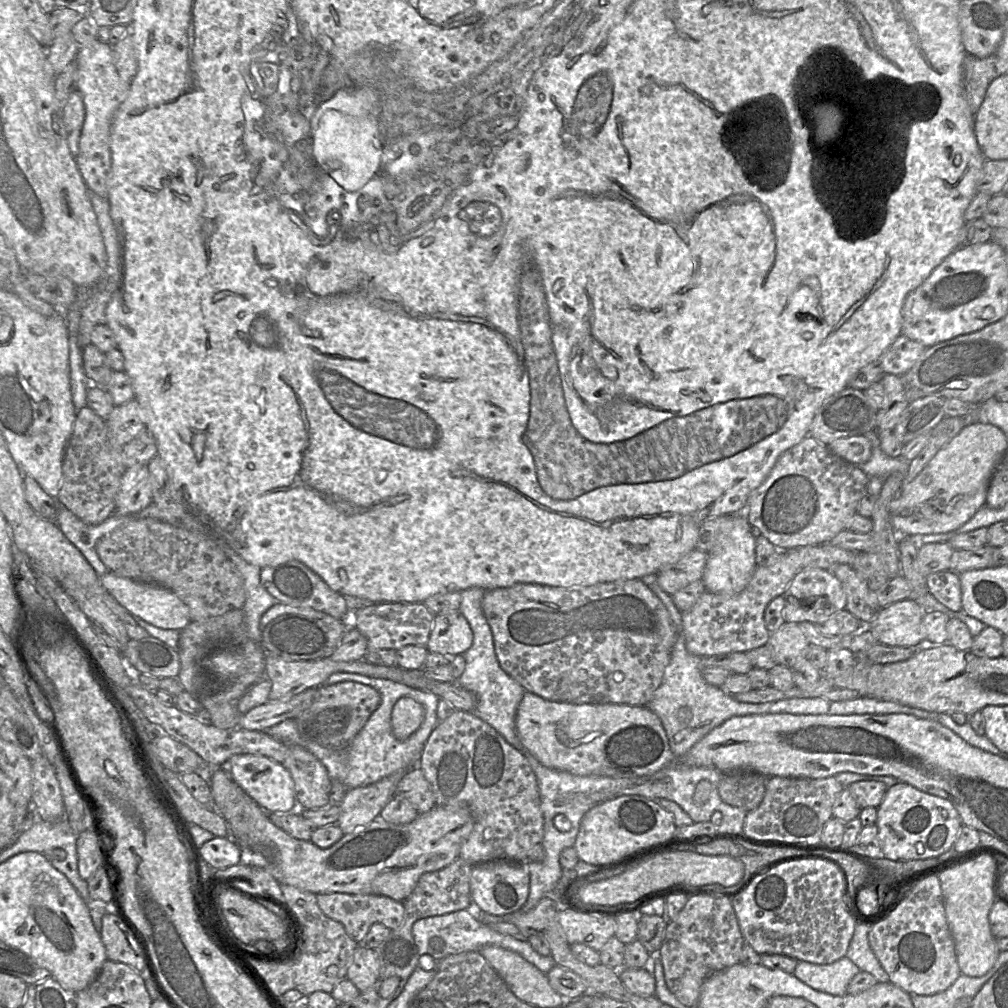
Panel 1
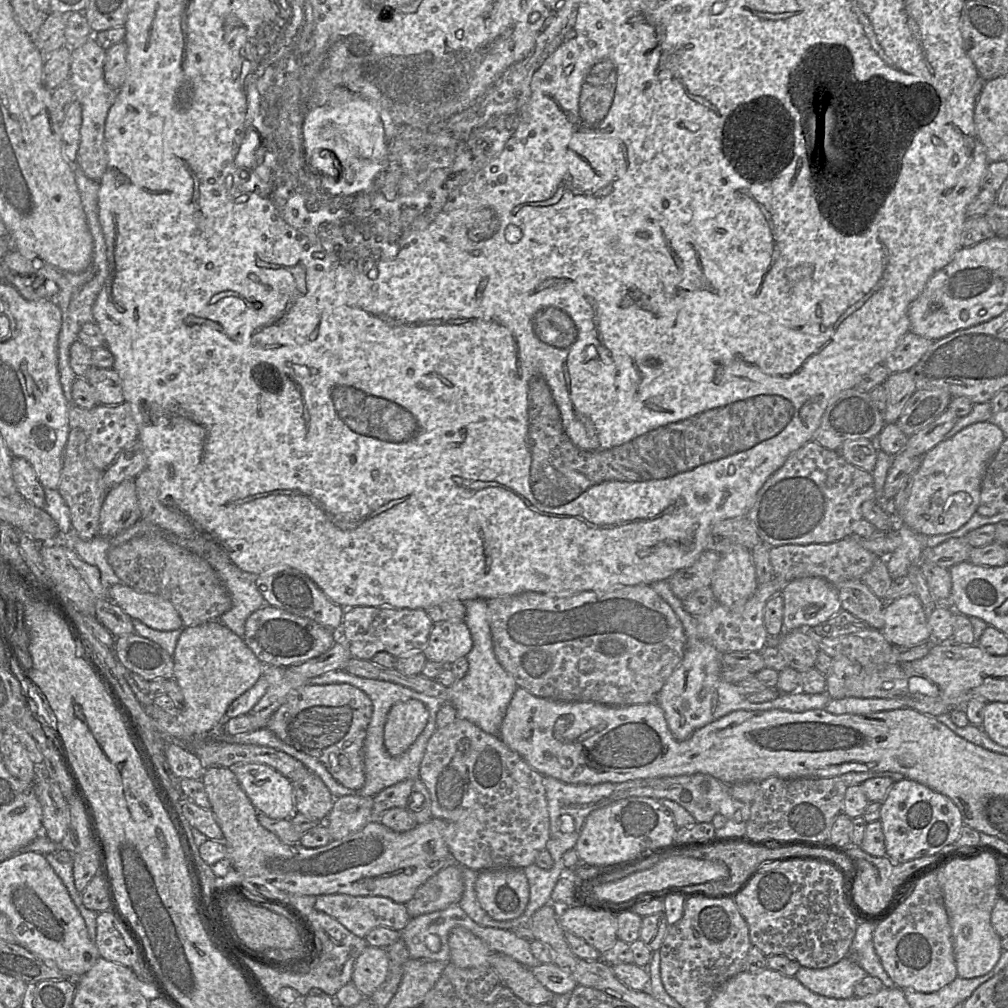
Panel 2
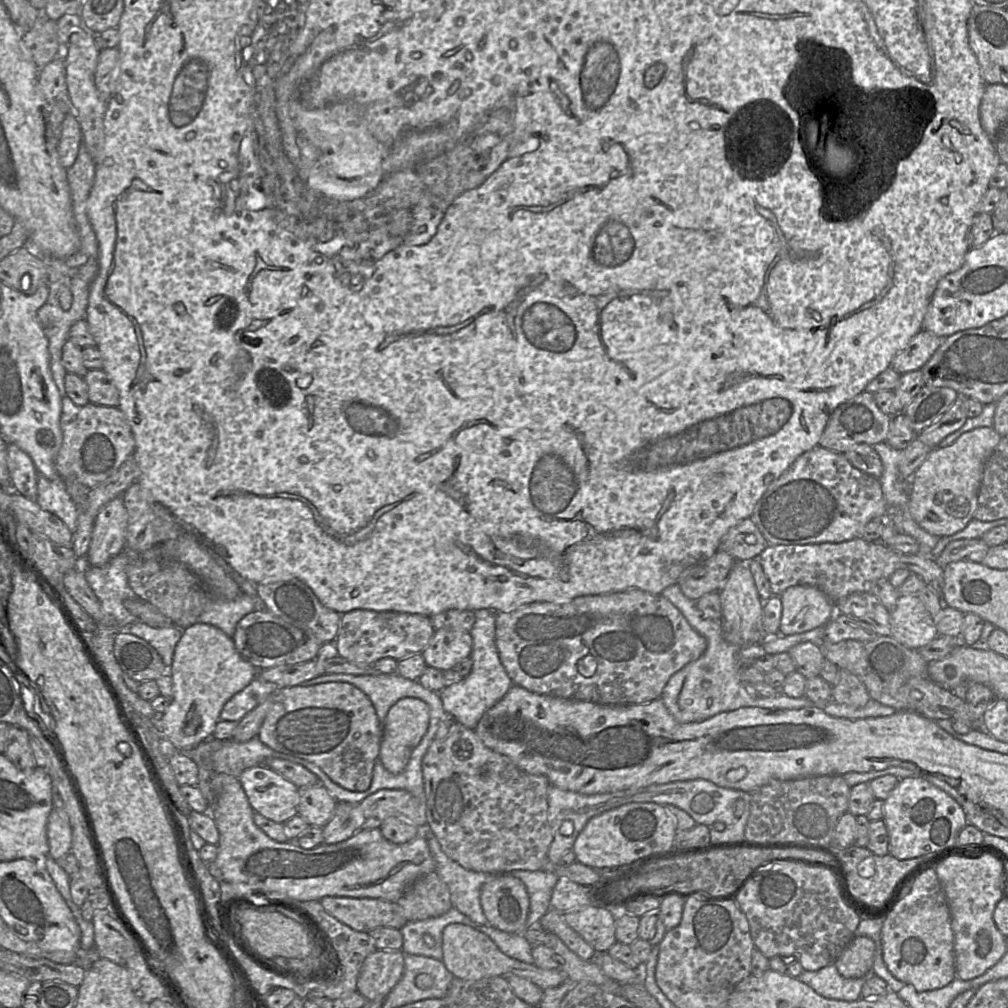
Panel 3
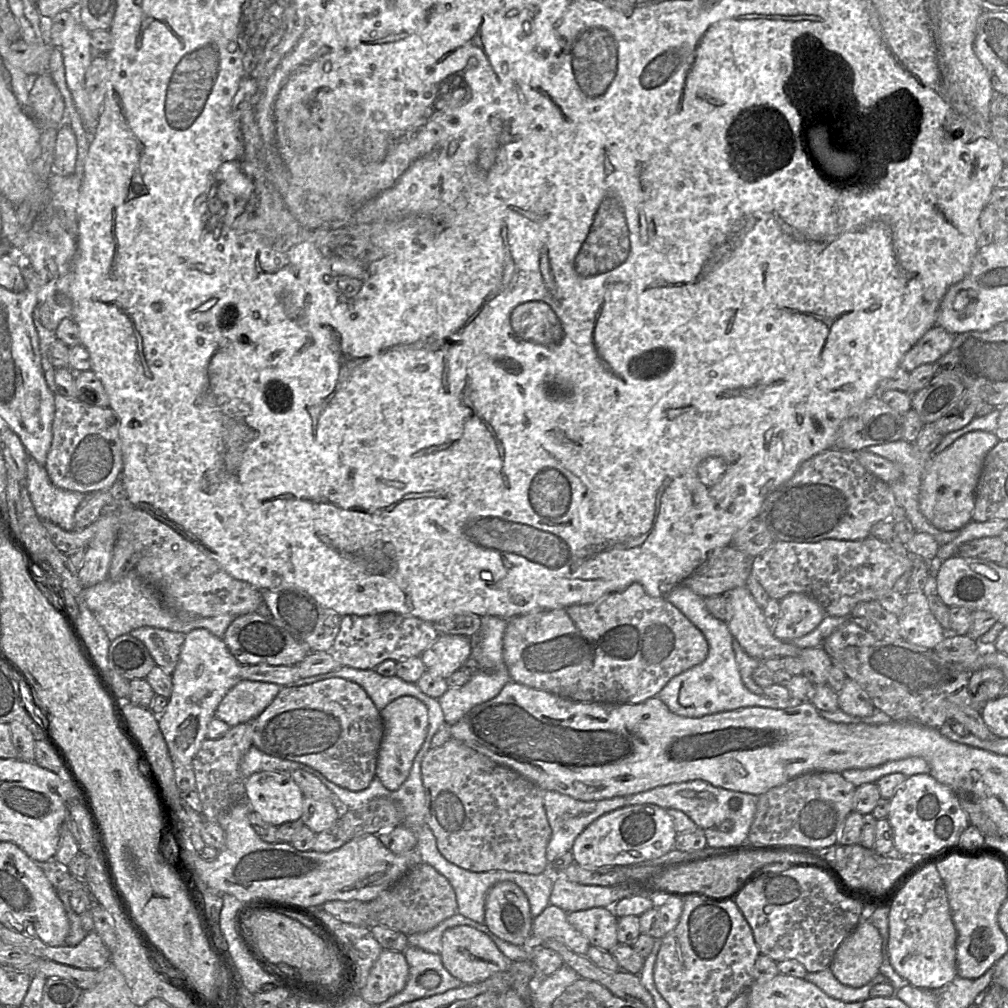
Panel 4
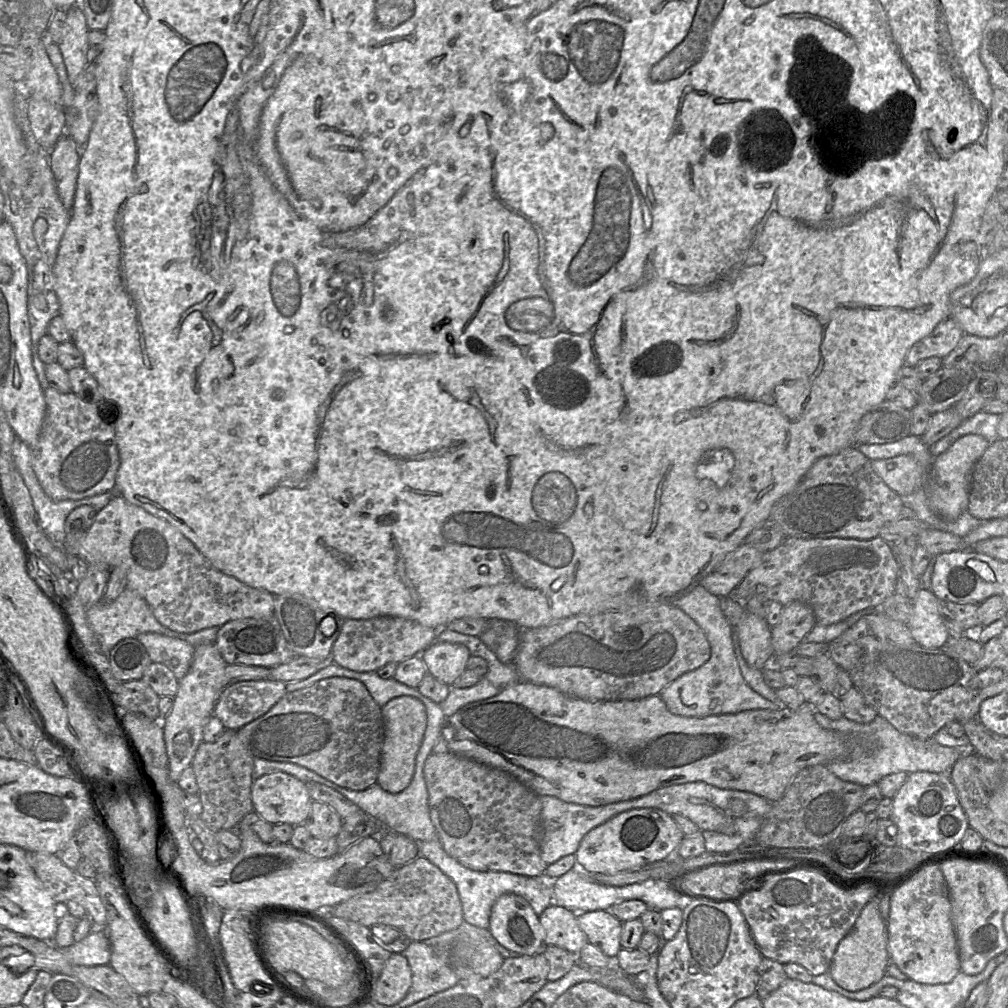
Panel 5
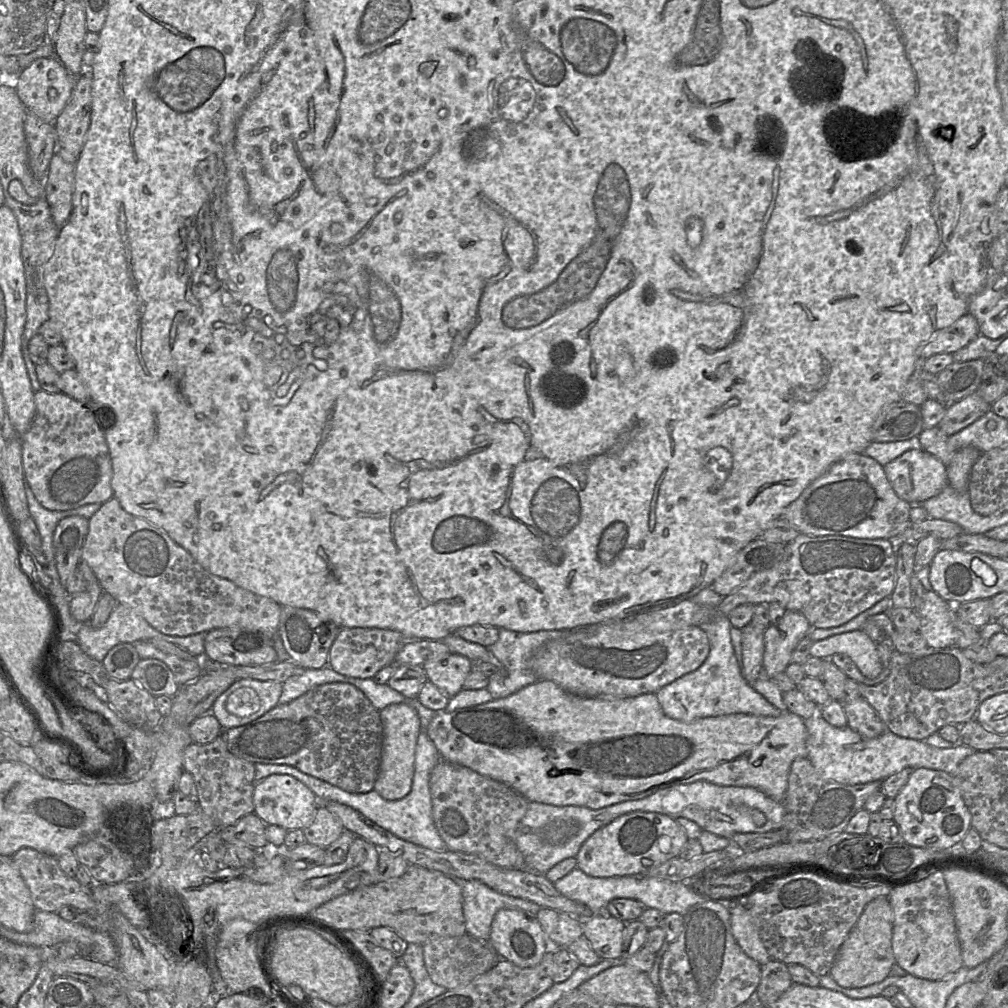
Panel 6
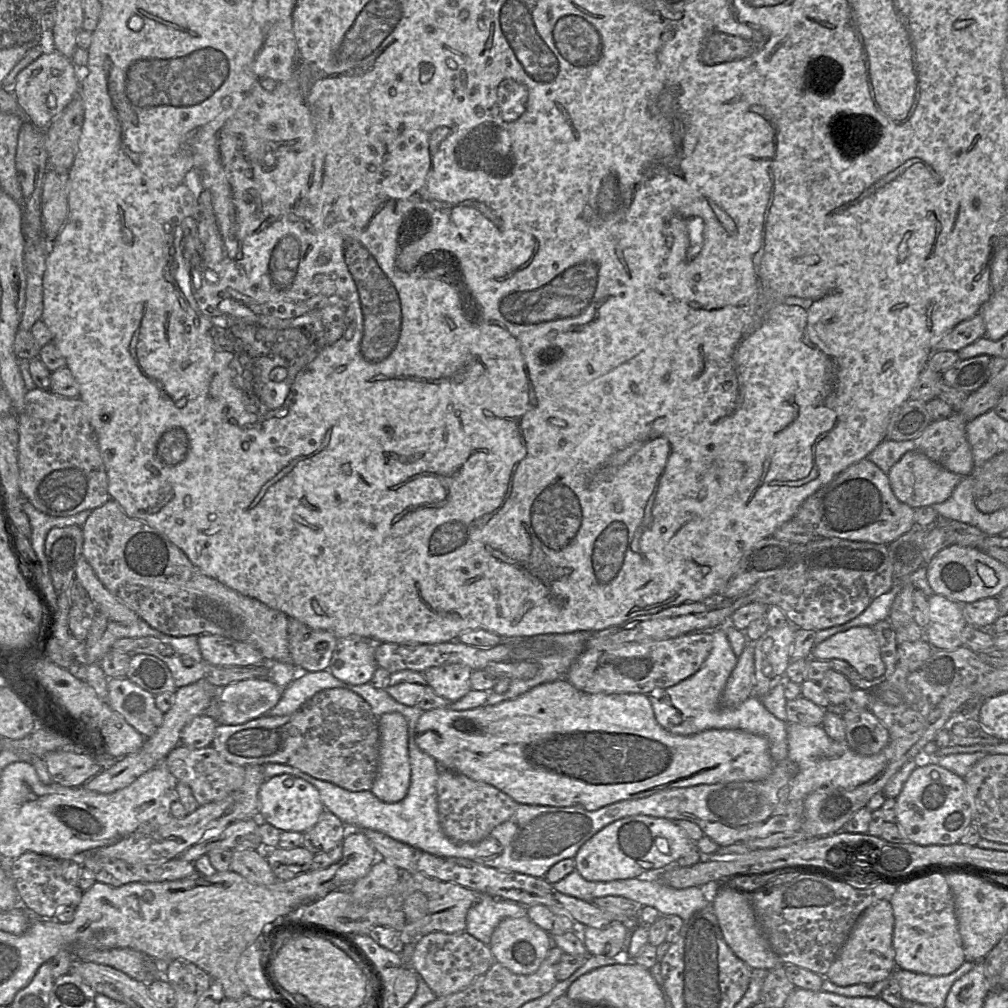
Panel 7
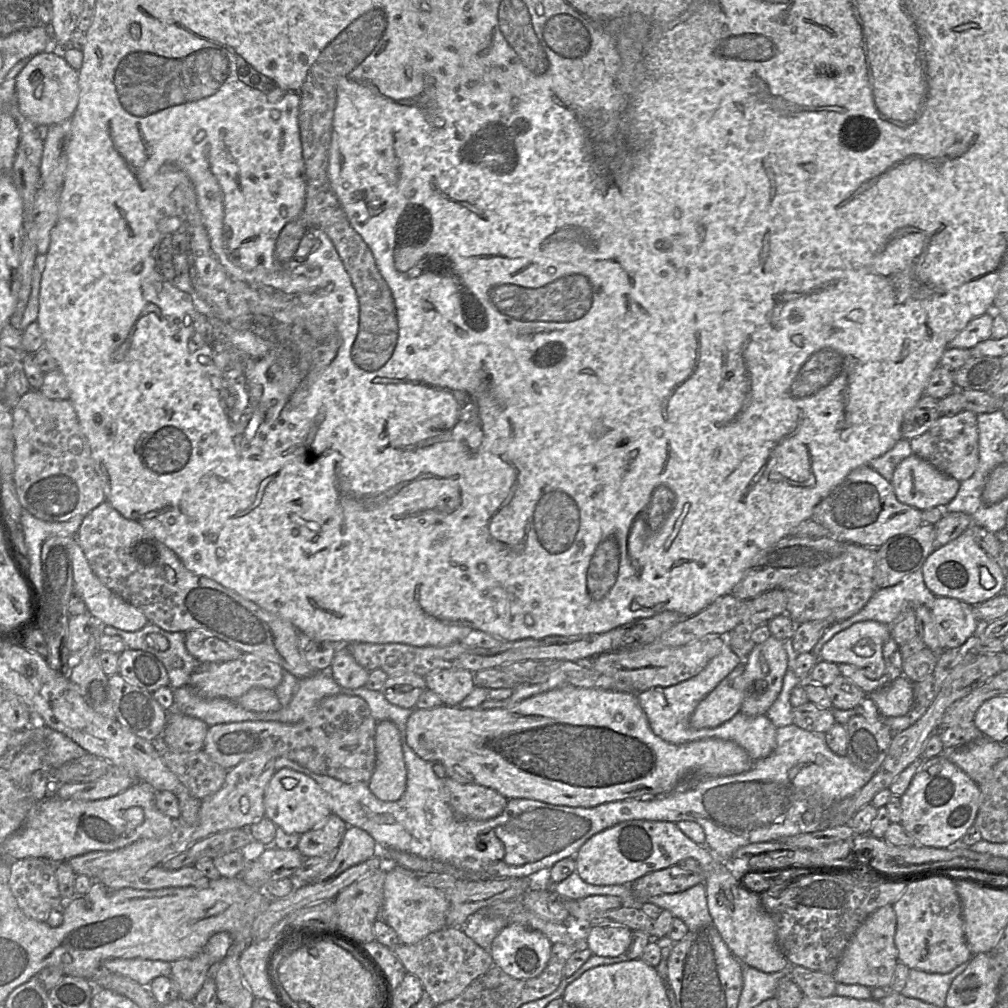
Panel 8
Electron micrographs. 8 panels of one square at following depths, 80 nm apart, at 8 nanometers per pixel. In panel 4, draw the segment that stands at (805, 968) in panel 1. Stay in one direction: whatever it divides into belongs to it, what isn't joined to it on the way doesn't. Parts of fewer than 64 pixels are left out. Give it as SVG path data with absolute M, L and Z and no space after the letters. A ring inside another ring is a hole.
M830 967L820 972L806 974L804 980L814 984L828 996L847 1003L861 1002L870 998L870 990L880 983L890 983L882 974L877 974L868 984L853 988L840 983Z

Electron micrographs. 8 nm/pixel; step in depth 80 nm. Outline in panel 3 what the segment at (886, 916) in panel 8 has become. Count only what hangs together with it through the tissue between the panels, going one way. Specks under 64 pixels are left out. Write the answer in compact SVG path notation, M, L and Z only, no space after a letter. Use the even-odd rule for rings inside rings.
M855 935L833 964L845 978L869 977L874 975L872 965L875 948L874 941L869 937Z

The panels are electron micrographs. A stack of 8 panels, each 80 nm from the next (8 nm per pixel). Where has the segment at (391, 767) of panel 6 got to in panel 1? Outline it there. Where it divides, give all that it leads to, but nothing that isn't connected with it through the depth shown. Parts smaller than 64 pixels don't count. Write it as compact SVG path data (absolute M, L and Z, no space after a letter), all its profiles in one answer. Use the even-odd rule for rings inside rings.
M402 697L393 706L391 728L394 736L406 740L422 724L425 710L421 704L411 698Z

